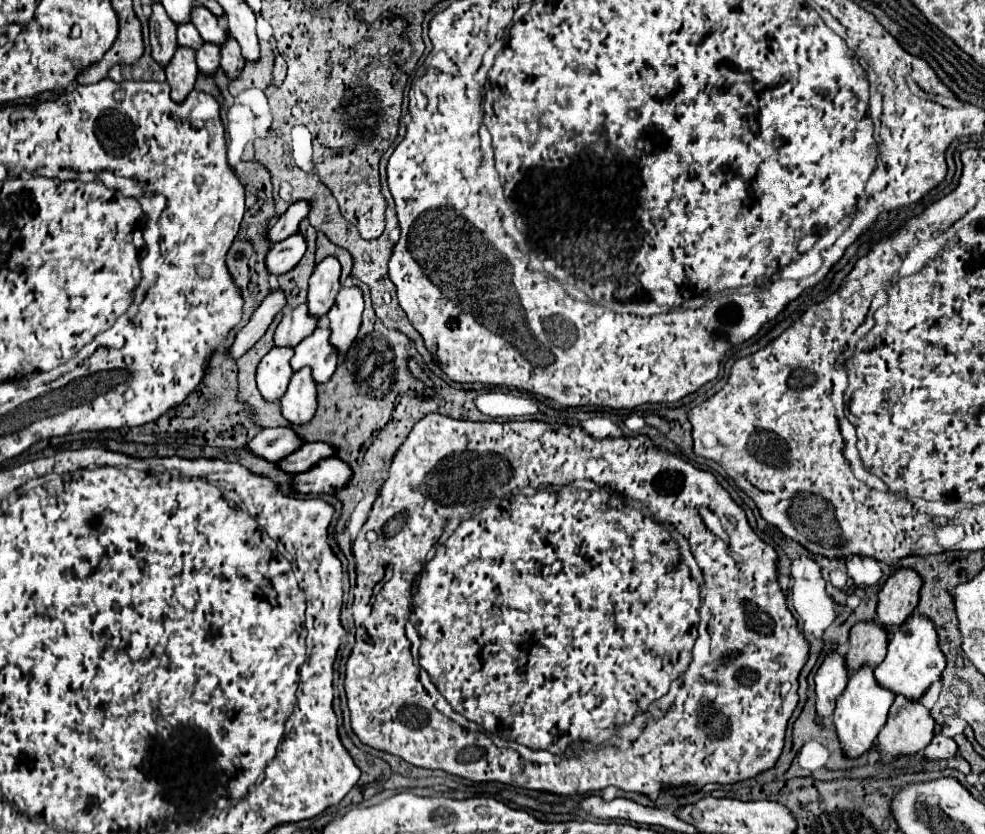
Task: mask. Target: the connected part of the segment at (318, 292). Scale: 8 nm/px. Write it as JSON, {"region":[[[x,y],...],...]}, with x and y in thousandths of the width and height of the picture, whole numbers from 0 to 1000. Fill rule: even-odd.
{"region":[[[340,307],[328,309],[320,326],[314,333],[314,353],[312,353],[312,367],[318,379],[328,379],[334,374],[334,369],[340,362],[340,353],[344,348],[344,331],[346,331],[346,317]]]}

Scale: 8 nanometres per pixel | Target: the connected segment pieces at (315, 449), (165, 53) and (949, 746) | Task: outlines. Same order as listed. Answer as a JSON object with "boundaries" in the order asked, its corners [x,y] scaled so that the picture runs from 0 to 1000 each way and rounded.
{"boundaries":[[[[318,530],[318,532],[308,532],[308,537],[304,537],[302,542],[283,552],[281,559],[289,566],[304,568],[304,566],[310,566],[310,564],[318,561],[324,552],[334,549],[334,547],[340,547],[340,542],[338,542],[338,537],[334,537],[334,532]]],[[[163,2],[155,5],[153,22],[151,22],[151,36],[153,36],[153,67],[168,79],[180,58],[180,31],[172,19],[168,19],[168,12],[163,10]]],[[[949,875],[947,887],[937,899],[937,906],[941,909],[968,909],[972,904],[972,892],[968,885],[961,885],[955,875]]]]}

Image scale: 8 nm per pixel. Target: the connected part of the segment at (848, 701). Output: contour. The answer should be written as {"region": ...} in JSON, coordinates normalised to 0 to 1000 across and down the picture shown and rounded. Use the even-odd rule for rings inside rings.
{"region":[[[876,796],[874,801],[870,801],[862,808],[860,825],[850,837],[850,847],[848,847],[848,854],[846,854],[846,868],[850,873],[854,897],[860,906],[868,909],[868,906],[876,904],[882,894],[886,894],[894,871],[901,863],[901,856],[903,856],[903,849],[905,849],[907,839],[909,839],[909,832],[890,820],[890,815],[886,811],[886,801],[882,796]]]}

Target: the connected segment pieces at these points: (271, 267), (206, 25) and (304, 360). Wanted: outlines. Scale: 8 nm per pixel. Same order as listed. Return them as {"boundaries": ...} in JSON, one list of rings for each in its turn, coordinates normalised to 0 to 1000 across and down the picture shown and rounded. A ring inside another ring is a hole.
{"boundaries":[[[[297,281],[287,290],[277,293],[275,302],[269,309],[271,324],[275,329],[289,329],[293,326],[310,305],[310,288],[306,288],[306,283]]],[[[200,5],[200,10],[196,12],[196,24],[194,26],[198,29],[198,34],[206,43],[206,48],[218,50],[218,53],[228,50],[228,38],[226,38],[226,34],[222,34],[220,19],[216,19],[216,14],[212,14],[208,7]]],[[[322,393],[316,403],[299,415],[299,427],[295,432],[297,444],[316,439],[320,458],[332,458],[342,441],[342,422],[334,412],[334,393]]]]}

